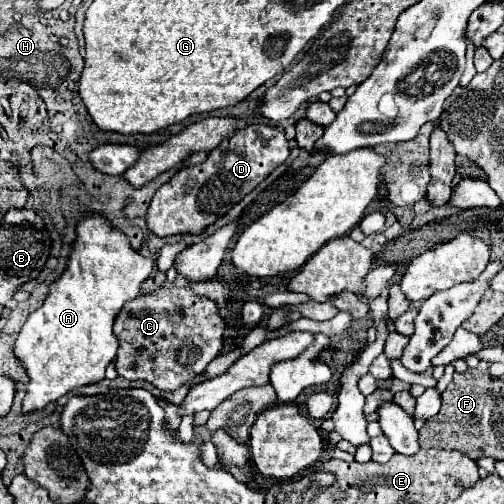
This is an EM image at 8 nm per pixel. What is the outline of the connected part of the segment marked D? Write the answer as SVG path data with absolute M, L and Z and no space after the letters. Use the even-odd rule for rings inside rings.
M248 125L240 131L236 131L230 139L224 139L204 163L192 165L188 169L178 171L168 183L164 183L150 201L150 207L146 211L146 225L148 229L158 237L170 237L170 235L200 235L204 229L212 223L216 223L220 217L224 217L236 203L240 203L256 185L260 185L276 167L280 167L290 155L290 143L282 129L270 127L270 125Z

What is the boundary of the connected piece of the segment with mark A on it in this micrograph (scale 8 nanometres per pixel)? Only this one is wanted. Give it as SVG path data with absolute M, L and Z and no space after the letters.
M96 215L82 219L78 223L76 233L78 237L74 241L74 249L66 271L56 283L50 285L50 293L44 305L30 313L14 345L14 355L22 363L22 369L30 379L26 385L26 397L22 401L24 413L44 409L48 403L54 403L62 395L72 393L72 389L98 383L104 379L104 369L116 357L118 351L118 339L112 331L112 323L122 305L128 299L138 297L142 281L150 277L154 267L152 257L142 257L138 251L130 247L130 243L126 243L124 235L118 235L118 231L114 231L104 219L98 219Z

